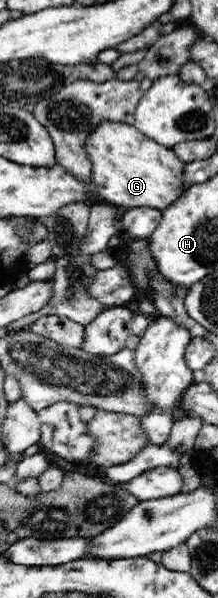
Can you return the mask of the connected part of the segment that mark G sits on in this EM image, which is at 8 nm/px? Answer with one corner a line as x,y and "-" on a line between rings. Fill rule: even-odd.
105,121
85,141
85,151
92,163
95,194
104,203
117,207
153,207
163,212
173,206
186,191
183,175
185,162
167,146
143,135
133,124

